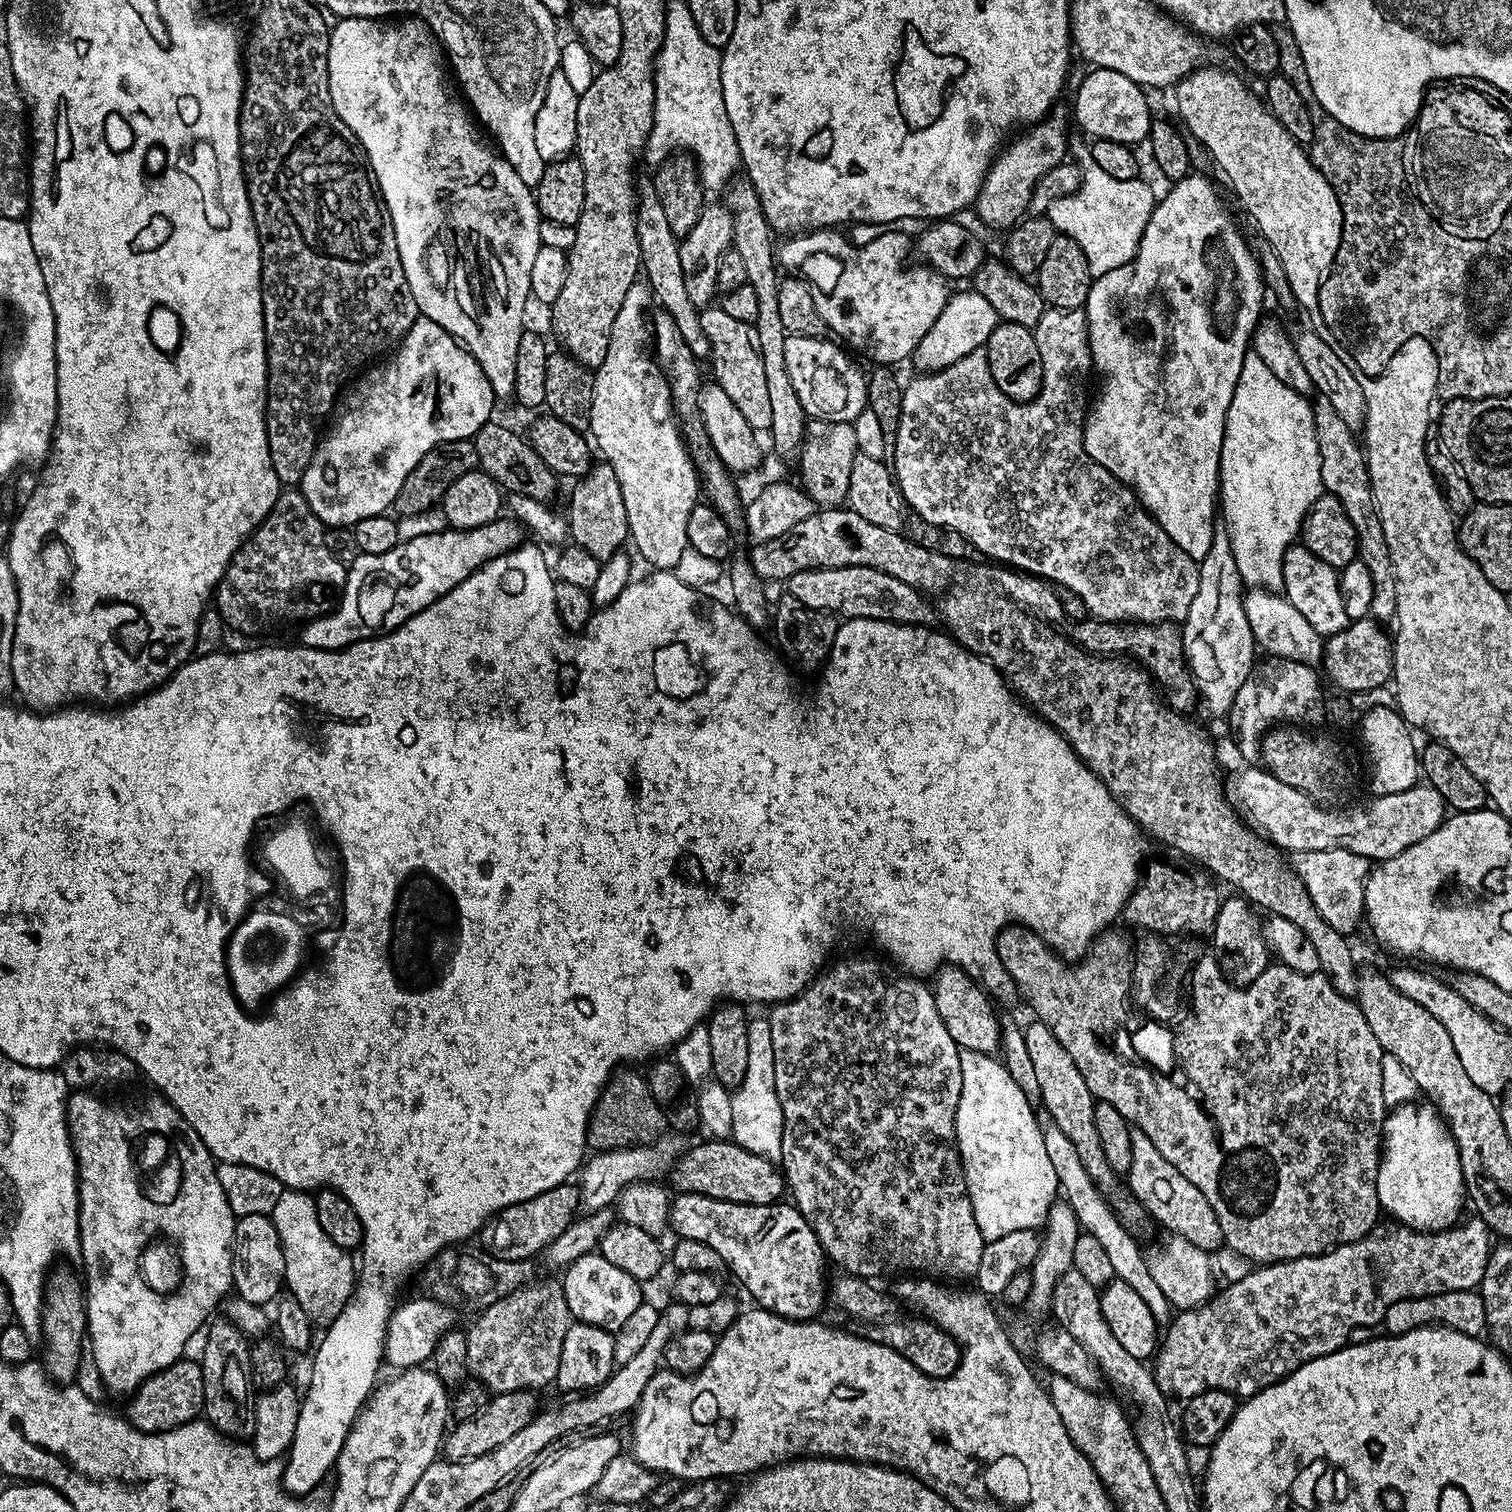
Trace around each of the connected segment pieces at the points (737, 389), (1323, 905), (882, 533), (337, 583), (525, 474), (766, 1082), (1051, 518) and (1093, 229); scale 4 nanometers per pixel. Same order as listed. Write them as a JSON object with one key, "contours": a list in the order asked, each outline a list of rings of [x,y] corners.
{"contours":[[[[718,306],[705,307],[700,313],[700,321],[704,336],[710,342],[710,361],[712,360],[712,372],[716,375],[713,376],[715,383],[726,390],[730,402],[734,402],[742,418],[746,418],[752,428],[771,429],[770,397],[755,327],[746,322],[738,322],[738,318],[730,318],[730,314]]],[[[1345,848],[1310,850],[1295,853],[1294,871],[1296,877],[1306,886],[1310,902],[1314,902],[1318,914],[1322,914],[1322,918],[1330,922],[1334,930],[1352,934],[1356,923],[1359,920],[1361,923],[1364,916],[1364,882],[1368,879],[1370,861]]],[[[847,506],[820,508],[813,510],[802,522],[790,526],[786,534],[770,538],[761,544],[753,543],[749,560],[754,572],[761,580],[786,582],[794,574],[810,572],[814,569],[853,568],[866,566],[882,570],[898,581],[906,582],[921,591],[945,591],[952,580],[961,572],[961,564],[952,557],[935,552],[924,544],[915,544],[903,536],[903,531],[883,528],[874,522],[866,522],[862,514],[853,512]]],[[[299,490],[281,491],[270,514],[259,524],[256,531],[232,555],[222,578],[214,589],[214,606],[220,612],[225,625],[236,632],[260,632],[271,624],[296,624],[325,616],[340,602],[348,569],[324,545],[325,525],[315,516]]],[[[489,422],[477,430],[474,443],[478,450],[478,468],[490,478],[494,478],[501,489],[521,494],[541,501],[551,501],[556,492],[558,477],[542,462],[542,458],[523,435],[511,432],[504,424]]],[[[749,1019],[750,1058],[746,1066],[746,1078],[732,1096],[733,1126],[731,1139],[746,1150],[762,1158],[776,1162],[782,1154],[782,1130],[784,1119],[780,1099],[774,1084],[774,1042],[770,1042],[770,1026],[767,1019]]],[[[1045,307],[1042,318],[1038,318],[1034,329],[1038,342],[1038,354],[1042,354],[1042,386],[1040,393],[1026,404],[1015,404],[994,382],[990,374],[988,356],[983,348],[966,354],[966,358],[958,358],[950,366],[938,372],[916,374],[909,384],[902,388],[902,414],[898,422],[896,435],[896,464],[894,463],[894,479],[900,490],[903,503],[908,504],[928,524],[937,524],[940,528],[949,528],[969,540],[971,547],[980,552],[984,558],[1011,566],[1021,572],[1029,572],[1031,576],[1040,576],[1051,580],[1061,588],[1068,588],[1076,596],[1081,605],[1088,607],[1087,615],[1097,620],[1113,622],[1139,622],[1141,624],[1159,624],[1161,622],[1182,622],[1190,610],[1190,602],[1194,602],[1194,594],[1198,594],[1198,578],[1200,565],[1186,550],[1182,550],[1162,530],[1155,516],[1140,502],[1139,496],[1123,484],[1110,470],[1098,466],[1090,454],[1084,449],[1084,421],[1086,419],[1086,401],[1088,396],[1088,375],[1093,375],[1092,355],[1088,345],[1088,320],[1084,317],[1083,308],[1050,308]]],[[[1073,143],[1070,152],[1075,163],[1080,166],[1080,185],[1074,194],[1058,198],[1048,207],[1046,215],[1059,235],[1074,238],[1074,242],[1082,246],[1090,274],[1095,278],[1110,274],[1110,270],[1118,270],[1118,266],[1126,266],[1135,258],[1158,196],[1157,193],[1152,193],[1151,186],[1144,178],[1110,178],[1110,174],[1105,174],[1094,162],[1092,149],[1087,143]]]]}

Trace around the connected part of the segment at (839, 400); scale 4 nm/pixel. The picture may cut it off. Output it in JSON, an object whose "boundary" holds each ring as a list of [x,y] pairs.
{"boundary":[[[789,335],[786,370],[790,374],[790,382],[794,382],[798,402],[802,402],[805,413],[811,419],[852,424],[868,407],[868,382],[865,373],[860,373],[855,362],[847,356],[849,353],[839,343],[831,342],[836,343],[819,336]]]}

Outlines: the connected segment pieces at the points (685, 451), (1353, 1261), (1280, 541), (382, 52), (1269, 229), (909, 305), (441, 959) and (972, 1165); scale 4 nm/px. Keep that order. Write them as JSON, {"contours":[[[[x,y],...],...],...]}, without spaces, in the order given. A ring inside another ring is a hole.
{"contours":[[[[636,279],[630,286],[630,290],[626,290],[626,298],[622,302],[621,308],[618,309],[618,318],[614,318],[614,326],[610,330],[610,350],[606,354],[606,362],[602,362],[602,366],[595,369],[594,372],[596,381],[594,382],[594,406],[590,410],[590,436],[598,452],[598,447],[600,447],[600,452],[604,455],[601,456],[603,463],[611,466],[614,475],[618,478],[618,486],[622,486],[622,502],[626,502],[630,544],[636,547],[637,554],[646,563],[652,564],[648,566],[656,570],[672,570],[675,569],[678,558],[682,558],[682,550],[689,548],[688,539],[686,538],[686,522],[690,522],[690,510],[694,510],[694,506],[701,499],[702,480],[698,475],[697,465],[690,455],[690,449],[682,435],[681,425],[678,423],[678,417],[672,407],[672,385],[669,384],[663,367],[657,363],[650,351],[650,311],[648,312],[648,307],[653,307],[653,304],[652,289],[648,287],[643,279]]],[[[1479,1218],[1465,1219],[1450,1228],[1443,1228],[1440,1232],[1416,1232],[1413,1228],[1406,1227],[1405,1224],[1395,1222],[1377,1223],[1368,1235],[1358,1241],[1352,1241],[1349,1244],[1338,1245],[1329,1249],[1320,1256],[1300,1257],[1297,1260],[1283,1260],[1280,1263],[1269,1263],[1267,1266],[1256,1266],[1253,1270],[1245,1271],[1241,1280],[1233,1280],[1227,1286],[1228,1288],[1219,1289],[1218,1294],[1214,1295],[1206,1306],[1192,1308],[1188,1311],[1181,1311],[1167,1325],[1162,1339],[1158,1344],[1158,1351],[1155,1353],[1154,1375],[1160,1389],[1169,1397],[1181,1396],[1181,1401],[1187,1402],[1192,1397],[1202,1394],[1206,1390],[1226,1390],[1231,1396],[1237,1398],[1247,1398],[1258,1394],[1263,1388],[1269,1388],[1271,1384],[1278,1383],[1282,1378],[1286,1378],[1294,1370],[1298,1370],[1306,1362],[1314,1358],[1322,1358],[1326,1354],[1336,1352],[1339,1348],[1345,1347],[1349,1343],[1351,1334],[1355,1328],[1368,1328],[1371,1324],[1379,1325],[1383,1321],[1386,1310],[1394,1306],[1394,1302],[1410,1298],[1422,1298],[1423,1296],[1433,1296],[1443,1292],[1453,1292],[1454,1290],[1466,1290],[1471,1292],[1479,1289],[1482,1282],[1482,1274],[1486,1274],[1486,1262],[1490,1251],[1490,1229],[1485,1226],[1483,1220]]],[[[1249,351],[1244,356],[1242,372],[1244,376],[1239,376],[1238,385],[1235,386],[1234,398],[1231,399],[1227,410],[1227,418],[1224,423],[1223,449],[1220,452],[1220,487],[1218,498],[1222,505],[1222,512],[1226,514],[1227,520],[1224,527],[1228,531],[1231,540],[1231,549],[1234,553],[1234,562],[1238,562],[1239,576],[1242,577],[1247,587],[1260,587],[1265,591],[1279,593],[1283,591],[1284,579],[1282,578],[1282,562],[1285,558],[1285,550],[1289,545],[1295,543],[1299,537],[1300,527],[1304,523],[1305,514],[1318,497],[1324,494],[1321,482],[1321,455],[1318,452],[1317,431],[1314,430],[1314,418],[1312,404],[1307,397],[1299,395],[1296,391],[1290,390],[1283,382],[1275,378],[1270,369],[1264,368],[1266,362],[1258,357],[1254,351]]],[[[346,16],[337,19],[335,23],[331,25],[328,38],[328,85],[332,105],[338,118],[342,118],[346,126],[350,126],[357,142],[364,149],[378,195],[392,220],[396,249],[402,258],[402,270],[406,274],[406,282],[410,282],[410,294],[414,294],[414,302],[420,308],[420,316],[430,322],[438,322],[442,330],[449,332],[468,349],[470,355],[482,366],[496,398],[511,397],[514,390],[514,358],[518,358],[518,342],[526,330],[524,303],[529,303],[532,294],[530,270],[534,266],[534,258],[538,255],[541,245],[539,224],[542,217],[536,205],[533,189],[528,188],[526,182],[518,178],[518,174],[514,174],[514,166],[510,166],[510,162],[506,162],[506,158],[501,156],[495,147],[487,148],[483,144],[483,140],[486,140],[485,133],[478,127],[469,105],[454,87],[449,69],[446,67],[446,53],[436,35],[423,20],[404,18],[397,22],[392,18]]],[[[1201,66],[1179,84],[1175,85],[1176,108],[1184,119],[1183,127],[1190,133],[1191,139],[1204,144],[1206,151],[1212,155],[1212,160],[1224,171],[1226,179],[1232,183],[1240,204],[1252,215],[1254,223],[1260,227],[1265,236],[1267,247],[1276,253],[1282,262],[1284,276],[1288,279],[1288,292],[1304,308],[1318,309],[1318,294],[1320,284],[1327,276],[1338,254],[1338,246],[1342,238],[1342,206],[1334,194],[1334,190],[1326,182],[1326,178],[1312,164],[1312,157],[1268,111],[1265,101],[1259,95],[1254,96],[1250,89],[1236,76],[1223,72],[1220,68]],[[1320,200],[1328,200],[1328,212],[1332,215],[1332,224],[1323,228],[1320,225],[1320,216],[1308,212],[1308,204],[1316,208]]],[[[808,230],[803,234],[793,235],[791,238],[785,239],[788,240],[784,245],[779,245],[778,248],[778,264],[781,269],[784,268],[785,273],[788,274],[799,274],[806,283],[810,286],[810,290],[812,291],[812,297],[814,298],[814,306],[818,306],[818,314],[822,314],[822,318],[824,319],[825,329],[833,337],[839,338],[849,349],[857,348],[858,351],[861,352],[864,356],[869,356],[870,359],[876,360],[877,365],[880,366],[896,366],[896,363],[899,360],[904,360],[913,355],[915,353],[916,347],[918,346],[918,342],[922,342],[922,338],[928,333],[930,330],[930,326],[934,326],[936,322],[938,322],[938,314],[942,314],[942,310],[946,306],[946,302],[948,301],[948,297],[950,295],[950,287],[949,281],[945,279],[945,277],[941,276],[940,273],[935,272],[933,268],[925,266],[923,263],[916,262],[916,265],[913,268],[904,268],[904,259],[908,256],[908,248],[910,252],[910,240],[908,244],[908,240],[903,236],[900,232],[892,232],[896,230],[884,230],[881,236],[876,236],[873,240],[868,240],[865,242],[861,248],[855,248],[854,245],[848,244],[848,240],[844,236],[839,236],[839,231],[836,230]]],[[[412,868],[408,876],[396,884],[396,896],[392,896],[392,909],[388,911],[388,945],[386,946],[386,962],[388,972],[392,972],[392,980],[396,980],[396,988],[400,992],[412,992],[412,996],[420,996],[420,992],[432,992],[444,981],[444,976],[452,968],[452,960],[456,957],[456,948],[460,948],[460,904],[456,904],[456,896],[452,896],[452,888],[440,880],[440,876],[428,872],[428,868]]],[[[961,1051],[960,1065],[962,1066],[962,1094],[958,1098],[958,1110],[956,1111],[956,1148],[960,1152],[960,1164],[964,1167],[970,1202],[974,1206],[974,1218],[978,1222],[982,1238],[987,1242],[1002,1238],[1014,1230],[1039,1229],[1047,1221],[1050,1206],[1058,1199],[1060,1183],[1054,1174],[1054,1165],[1051,1164],[1050,1157],[1046,1155],[1046,1142],[1044,1141],[1044,1129],[1041,1121],[1036,1121],[1036,1116],[1032,1113],[1033,1101],[1029,1100],[1026,1094],[1022,1094],[1018,1082],[1014,1082],[1014,1078],[1010,1078],[1003,1063],[995,1055],[986,1052]]]]}

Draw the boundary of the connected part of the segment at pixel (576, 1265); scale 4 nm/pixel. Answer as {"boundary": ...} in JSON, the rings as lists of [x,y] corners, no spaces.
{"boundary":[[[599,1251],[587,1252],[585,1256],[578,1258],[563,1276],[562,1283],[570,1314],[573,1321],[581,1324],[593,1324],[614,1334],[619,1328],[626,1326],[630,1314],[634,1314],[634,1310],[638,1310],[642,1302],[641,1281],[608,1262]]]}

